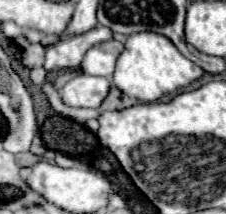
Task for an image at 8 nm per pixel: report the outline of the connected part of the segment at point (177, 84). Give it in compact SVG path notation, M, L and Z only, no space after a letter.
M153 32L133 34L125 42L125 50L117 60L113 84L127 96L135 98L137 102L155 102L169 92L177 92L205 74L203 68L187 60L165 36Z

